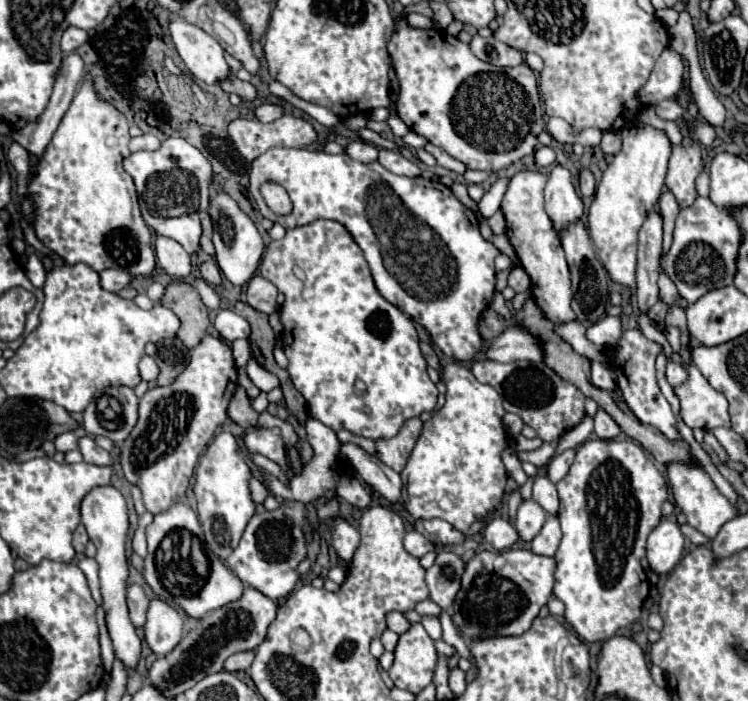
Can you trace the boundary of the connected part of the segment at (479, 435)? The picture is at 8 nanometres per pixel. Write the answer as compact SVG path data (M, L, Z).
M449 363L443 367L441 377L447 385L445 405L423 425L423 433L411 451L407 467L401 471L403 479L403 505L413 519L445 519L459 531L467 531L475 521L485 519L495 511L505 493L507 471L501 461L501 451L509 445L507 431L503 427L505 409L499 401L499 393L491 385L483 385L475 379L463 363Z

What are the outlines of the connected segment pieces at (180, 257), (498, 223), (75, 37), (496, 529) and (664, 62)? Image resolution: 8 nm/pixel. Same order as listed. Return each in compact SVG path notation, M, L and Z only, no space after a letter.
M157 237L155 257L159 267L173 279L185 279L191 273L189 255L177 241L171 241L169 237Z
M497 211L497 213L495 213L495 215L491 215L491 217L487 217L485 221L487 221L487 225L493 229L493 233L495 233L495 235L505 233L505 217L503 217L503 213L501 213L501 211Z
M69 27L69 29L63 33L61 49L63 49L63 53L73 53L73 51L79 49L83 43L87 43L87 39L89 39L87 31L77 29L77 27Z
M493 517L487 527L485 527L485 533L483 533L485 541L491 543L497 551L503 551L507 547L511 547L513 543L519 541L519 533L517 529L503 517Z
M665 49L661 53L661 59L655 63L649 81L639 89L637 99L645 107L653 107L665 99L677 97L683 85L683 71L685 65L681 55L675 49Z

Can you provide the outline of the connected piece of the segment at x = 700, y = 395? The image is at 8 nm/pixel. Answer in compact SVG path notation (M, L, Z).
M685 365L689 369L689 379L675 387L675 393L681 401L681 417L689 427L713 429L713 427L731 427L729 403L709 385L709 381L695 369L695 365Z

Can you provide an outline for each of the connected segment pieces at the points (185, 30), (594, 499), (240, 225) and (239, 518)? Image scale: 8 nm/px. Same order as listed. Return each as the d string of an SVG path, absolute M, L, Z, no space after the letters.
M179 17L169 19L169 33L177 53L195 79L215 83L229 77L231 69L225 63L223 47L215 37Z
M589 439L577 447L577 457L569 473L557 483L557 491L561 499L557 517L561 521L563 539L555 553L557 569L553 593L565 603L563 617L583 641L605 641L641 617L643 601L649 595L649 581L641 559L645 557L647 535L661 519L661 503L669 497L667 481L635 441Z
M215 193L211 197L209 215L213 219L213 245L215 245L215 259L219 263L219 269L233 285L247 285L249 279L255 275L265 249L257 227L239 209L239 205L225 193Z
M229 431L219 433L199 459L193 483L193 493L197 499L197 515L205 531L207 547L221 559L227 559L231 555L249 519L255 515L255 501L251 499L251 489L249 489L251 477L253 475L249 465L239 455L237 439Z

